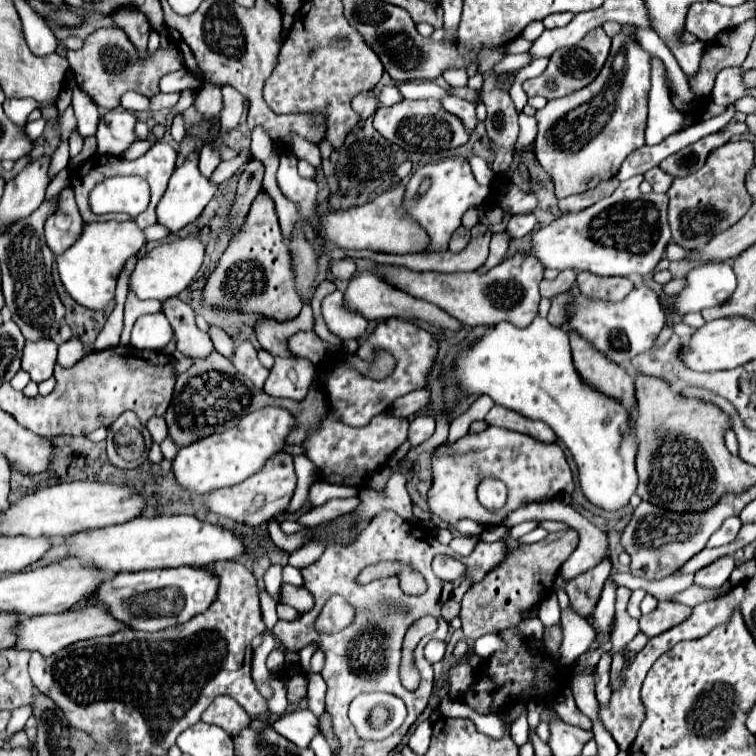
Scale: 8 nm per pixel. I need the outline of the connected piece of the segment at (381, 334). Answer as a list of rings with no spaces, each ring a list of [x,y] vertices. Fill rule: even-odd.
[[[384,319],[382,323],[376,325],[376,329],[360,343],[356,355],[362,359],[372,359],[374,349],[384,349],[390,351],[396,359],[396,369],[390,377],[382,381],[374,381],[370,377],[360,375],[356,369],[350,365],[336,365],[336,363],[326,363],[322,365],[322,377],[324,377],[324,389],[332,405],[332,415],[338,421],[344,421],[350,427],[364,427],[368,421],[392,407],[392,403],[416,389],[426,387],[428,375],[434,367],[436,355],[438,355],[438,341],[434,339],[432,333],[426,329],[414,325],[412,321],[404,319]]]

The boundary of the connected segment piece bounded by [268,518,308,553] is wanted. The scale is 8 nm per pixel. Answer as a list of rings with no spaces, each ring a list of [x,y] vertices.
[[[272,518],[270,523],[268,523],[268,531],[270,531],[272,541],[274,541],[280,549],[284,549],[284,551],[288,551],[288,553],[292,553],[292,551],[296,551],[298,547],[302,547],[304,541],[306,541],[306,535],[308,535],[308,533],[298,533],[298,535],[286,535],[286,533],[282,533],[282,529],[280,529],[276,518]]]

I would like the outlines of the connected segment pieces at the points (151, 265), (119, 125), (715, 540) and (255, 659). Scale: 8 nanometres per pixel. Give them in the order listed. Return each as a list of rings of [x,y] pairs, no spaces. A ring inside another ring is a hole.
[[[184,237],[184,239],[164,243],[156,249],[152,249],[150,253],[146,253],[146,257],[142,257],[136,263],[136,269],[132,271],[132,277],[130,277],[130,289],[140,299],[166,301],[170,297],[176,297],[194,281],[196,273],[202,267],[204,253],[206,253],[206,247],[198,237]]]
[[[108,111],[96,131],[98,153],[104,155],[122,155],[134,143],[134,125],[136,117],[128,111]]]
[[[728,517],[728,519],[720,525],[720,529],[710,537],[708,547],[720,547],[720,545],[728,545],[728,543],[732,543],[732,541],[736,539],[740,527],[742,527],[740,517]]]
[[[266,631],[262,645],[256,647],[256,649],[254,649],[254,655],[252,655],[252,677],[254,677],[254,683],[256,683],[256,687],[258,687],[258,691],[262,693],[264,699],[268,699],[268,697],[272,695],[272,691],[270,691],[270,687],[268,687],[268,683],[266,683],[268,677],[270,677],[270,671],[266,669],[266,657],[268,657],[268,653],[270,653],[274,647],[276,647],[274,637],[272,637],[270,631]]]

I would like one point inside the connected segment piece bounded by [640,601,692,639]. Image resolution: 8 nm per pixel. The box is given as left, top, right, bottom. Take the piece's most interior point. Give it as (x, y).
(667, 614)

